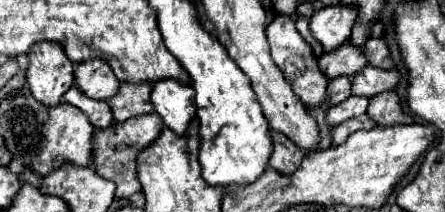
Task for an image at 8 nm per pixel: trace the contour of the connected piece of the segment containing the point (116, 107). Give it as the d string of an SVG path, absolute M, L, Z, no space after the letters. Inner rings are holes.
M148 81L122 83L120 91L114 97L110 97L106 103L110 105L116 121L126 121L130 117L154 111L150 101L150 91L152 91L152 83Z

